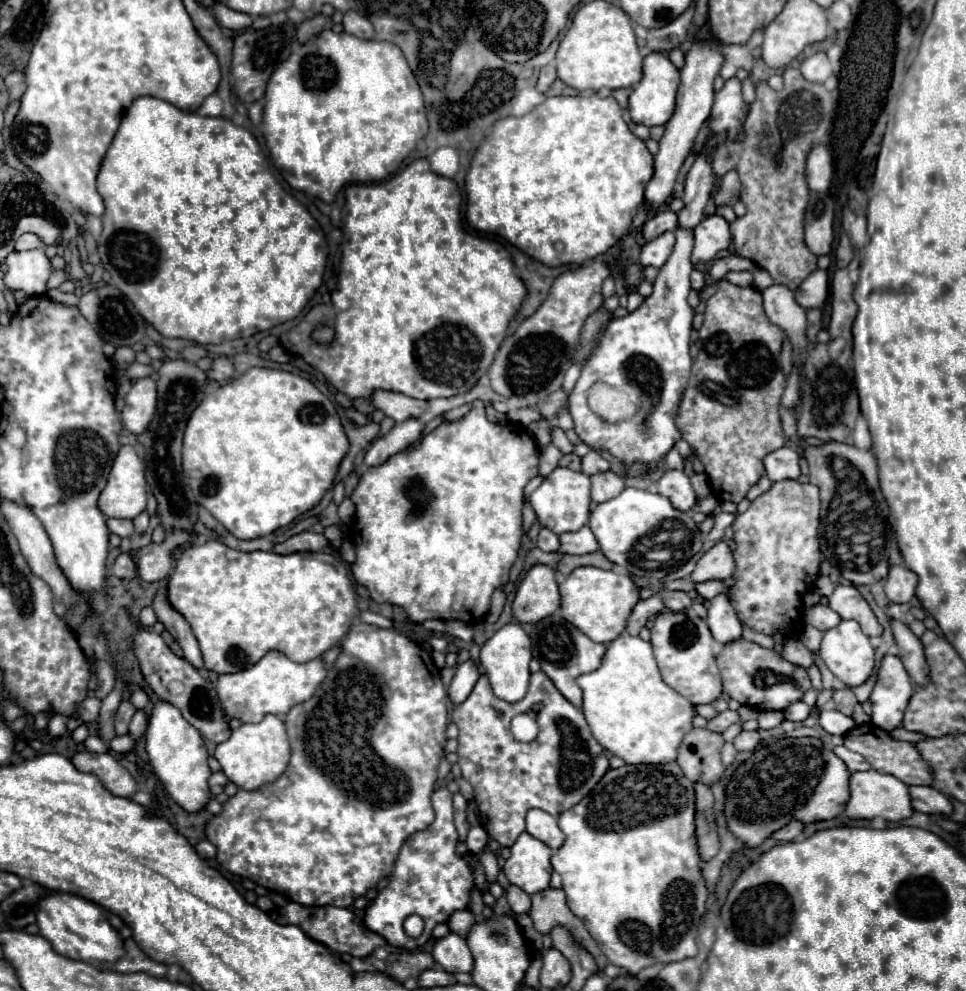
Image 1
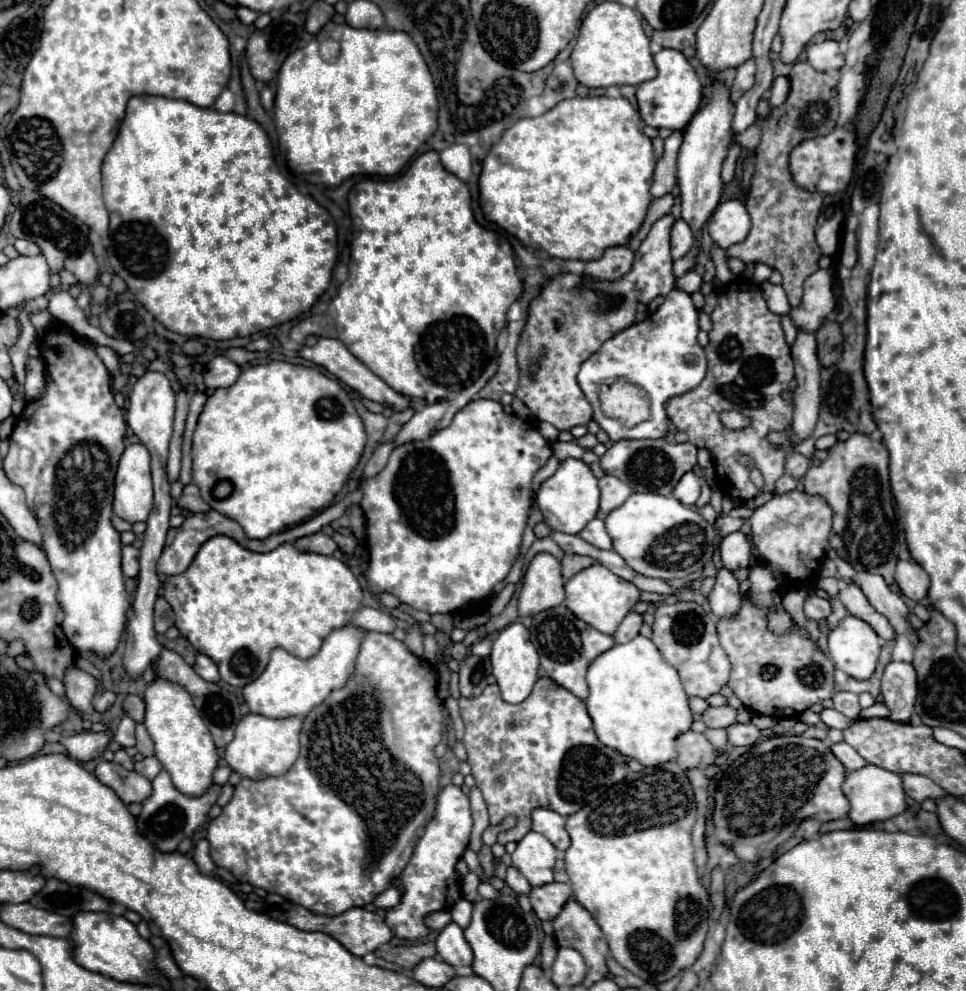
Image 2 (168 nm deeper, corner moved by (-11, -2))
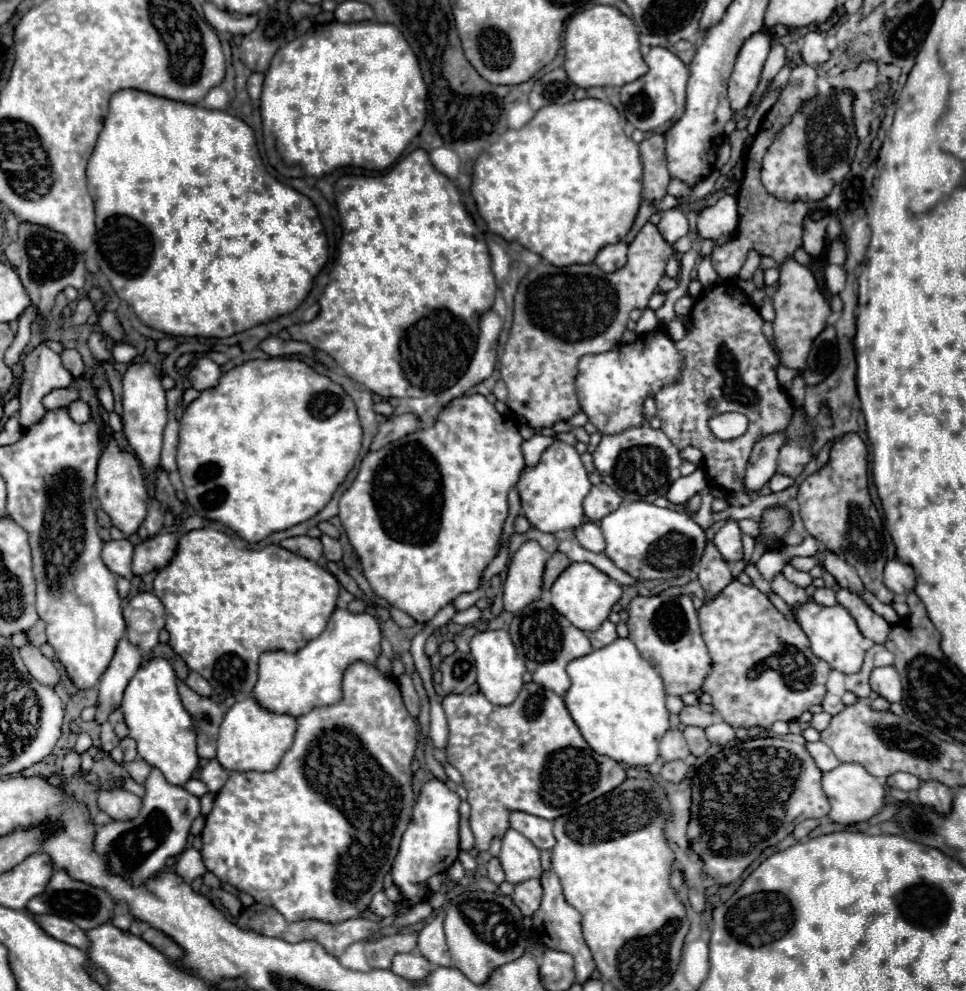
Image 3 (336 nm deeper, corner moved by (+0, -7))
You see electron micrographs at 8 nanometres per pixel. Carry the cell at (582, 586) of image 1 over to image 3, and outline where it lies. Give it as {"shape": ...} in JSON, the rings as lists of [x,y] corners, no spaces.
{"shape":[[[572,563],[552,585],[552,607],[564,615],[572,625],[586,633],[594,633],[610,615],[612,607],[622,597],[622,587],[612,581],[608,575],[600,573],[596,567],[588,563]]]}

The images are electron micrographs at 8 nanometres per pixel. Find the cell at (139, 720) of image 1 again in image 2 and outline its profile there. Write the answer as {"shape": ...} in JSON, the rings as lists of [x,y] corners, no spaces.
{"shape":[[[137,724],[135,736],[137,736],[135,748],[137,748],[143,756],[153,756],[153,740],[149,738],[149,734],[147,734],[147,730],[145,730],[143,724]]]}

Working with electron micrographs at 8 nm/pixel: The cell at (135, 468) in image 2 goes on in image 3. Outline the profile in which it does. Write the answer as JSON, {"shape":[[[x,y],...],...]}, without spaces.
{"shape":[[[114,441],[106,445],[102,457],[98,461],[98,479],[96,479],[96,497],[100,507],[108,513],[114,527],[118,527],[124,535],[132,535],[138,531],[140,523],[146,517],[146,483],[140,469],[138,459],[132,453],[120,451]]]}

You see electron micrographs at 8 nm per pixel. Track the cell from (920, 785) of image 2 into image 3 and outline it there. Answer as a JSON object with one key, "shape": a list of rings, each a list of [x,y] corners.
{"shape":[[[894,773],[888,777],[888,787],[902,789],[902,791],[916,791],[920,787],[920,779],[910,773]]]}

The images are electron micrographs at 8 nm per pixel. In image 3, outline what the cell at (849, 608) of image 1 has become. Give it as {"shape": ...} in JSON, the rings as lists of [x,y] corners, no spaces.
{"shape":[[[838,589],[836,599],[842,607],[848,609],[848,613],[854,617],[860,633],[866,639],[870,639],[874,643],[884,643],[886,641],[892,625],[888,625],[880,615],[876,615],[858,595],[850,593],[848,589]]]}

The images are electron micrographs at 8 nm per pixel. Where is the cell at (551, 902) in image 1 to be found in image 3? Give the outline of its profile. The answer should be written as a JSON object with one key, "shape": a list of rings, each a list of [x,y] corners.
{"shape":[[[532,879],[532,881],[524,881],[524,883],[516,885],[514,893],[512,893],[512,901],[518,905],[522,915],[532,917],[542,903],[542,885],[540,885],[540,881]]]}

